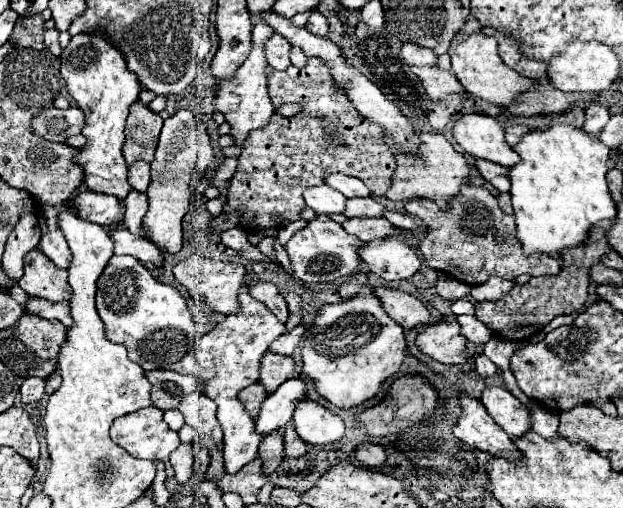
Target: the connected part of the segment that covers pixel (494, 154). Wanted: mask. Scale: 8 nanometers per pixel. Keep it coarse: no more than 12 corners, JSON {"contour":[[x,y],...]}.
{"contour":[[465,114],[453,126],[471,156],[515,166],[519,154],[501,124]]}

